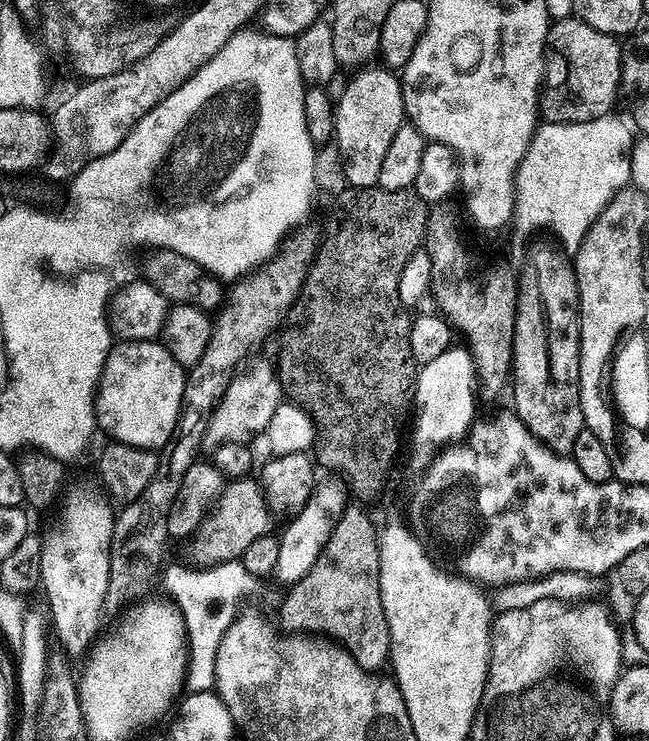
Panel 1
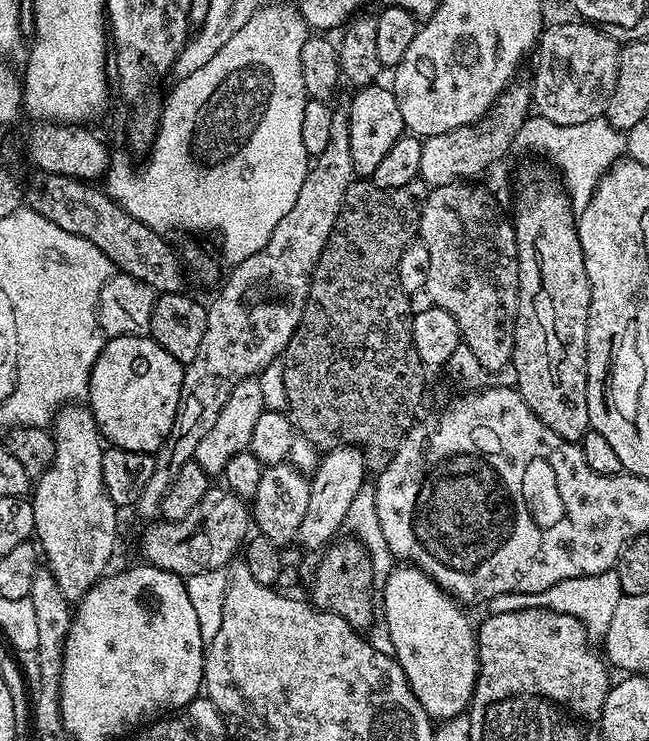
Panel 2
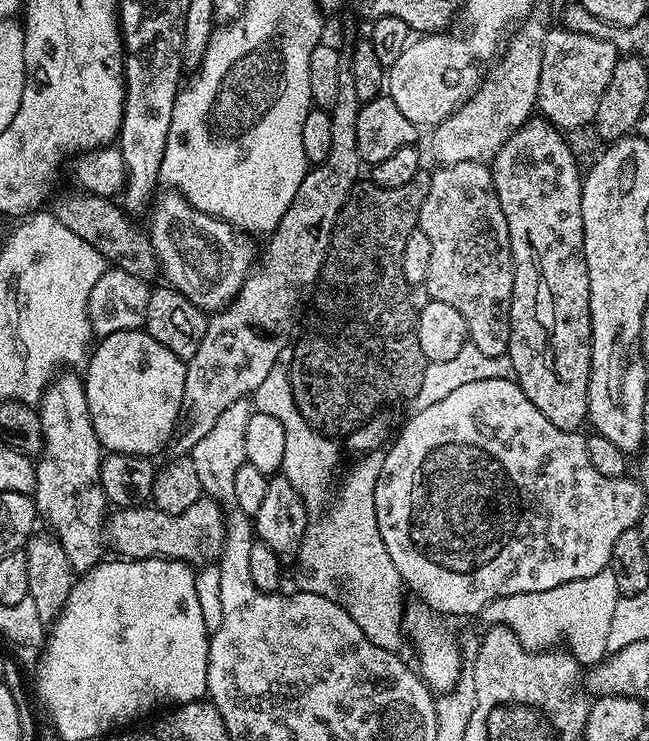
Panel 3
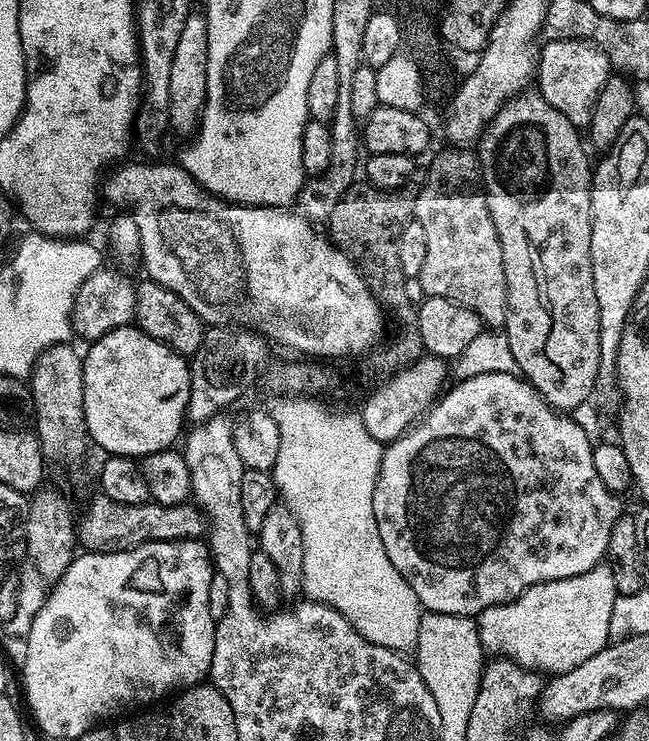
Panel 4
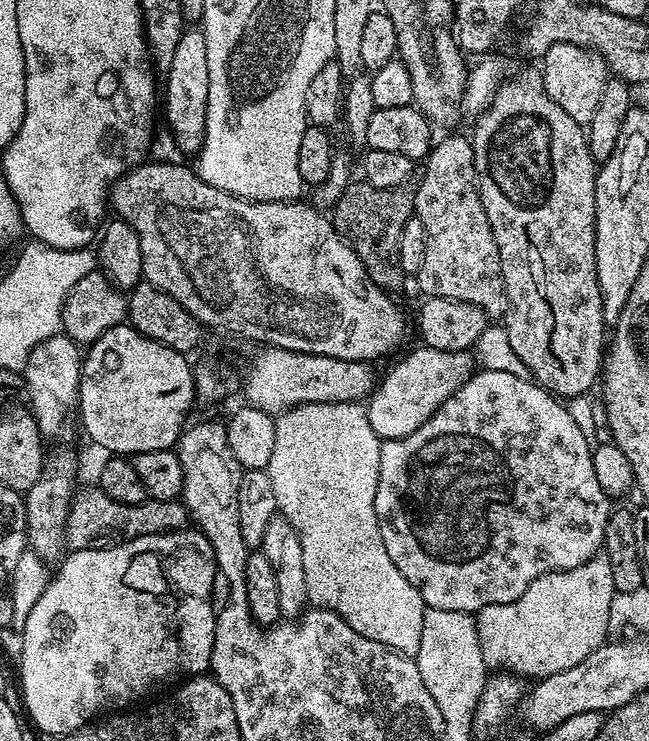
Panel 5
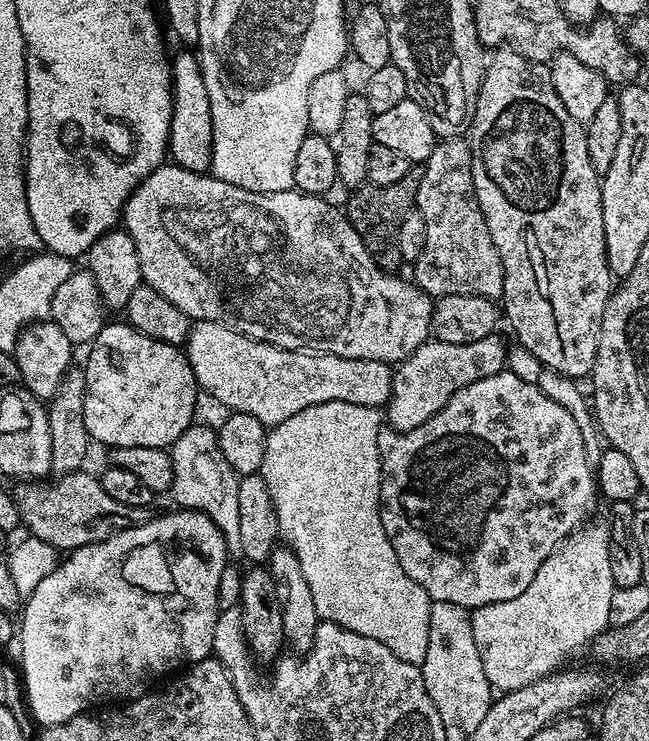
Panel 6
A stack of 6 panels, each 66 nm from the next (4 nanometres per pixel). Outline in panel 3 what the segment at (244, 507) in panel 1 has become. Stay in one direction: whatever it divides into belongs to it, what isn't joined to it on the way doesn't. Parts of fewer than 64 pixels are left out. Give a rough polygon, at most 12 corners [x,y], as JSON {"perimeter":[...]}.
{"perimeter":[[201,495],[182,514],[116,508],[107,547],[120,558],[220,559],[225,515]]}

